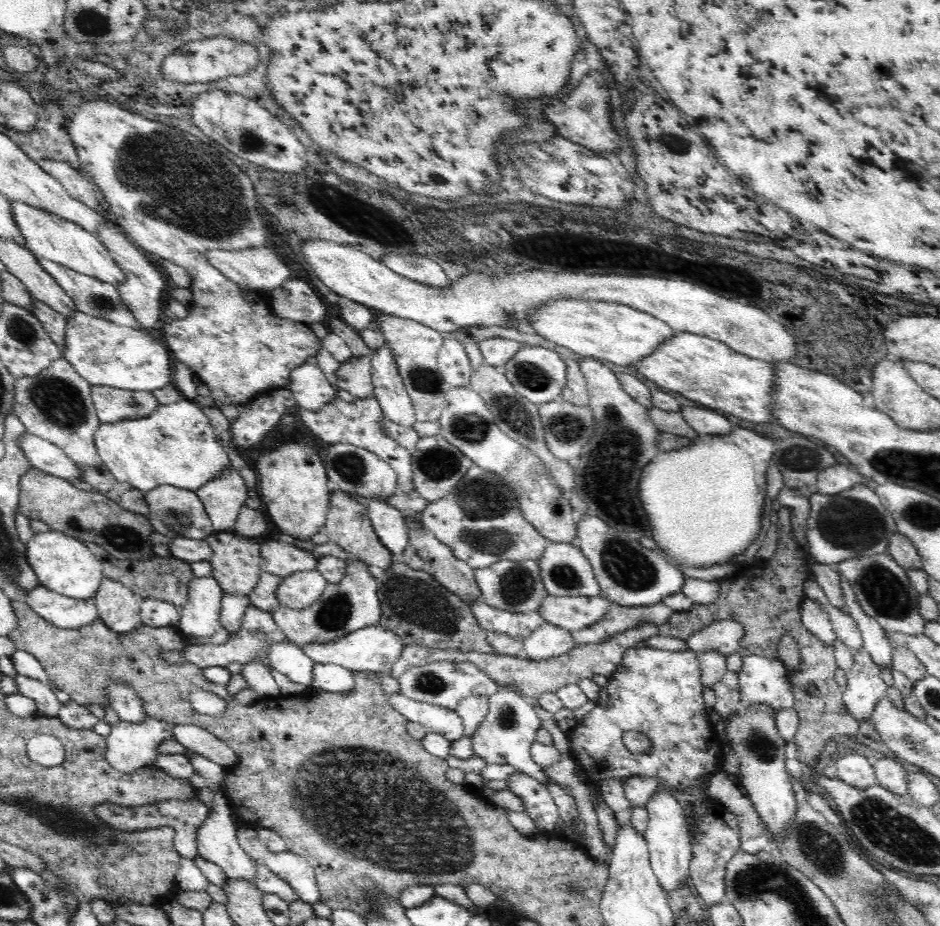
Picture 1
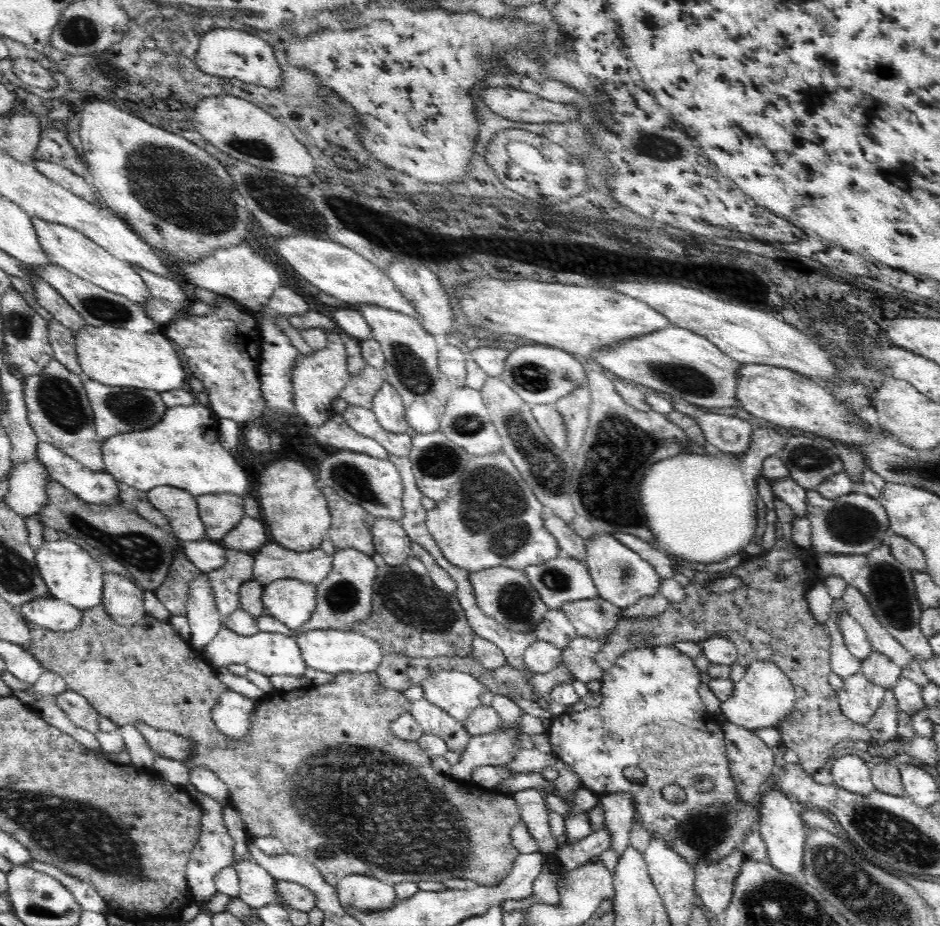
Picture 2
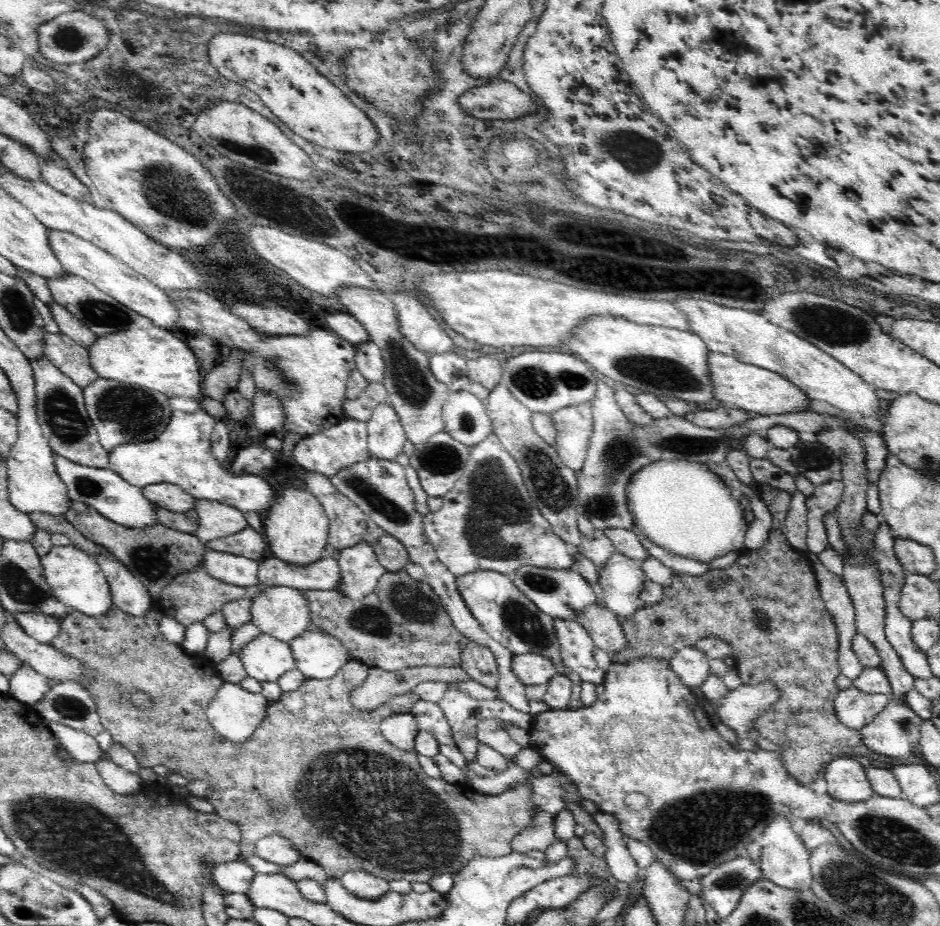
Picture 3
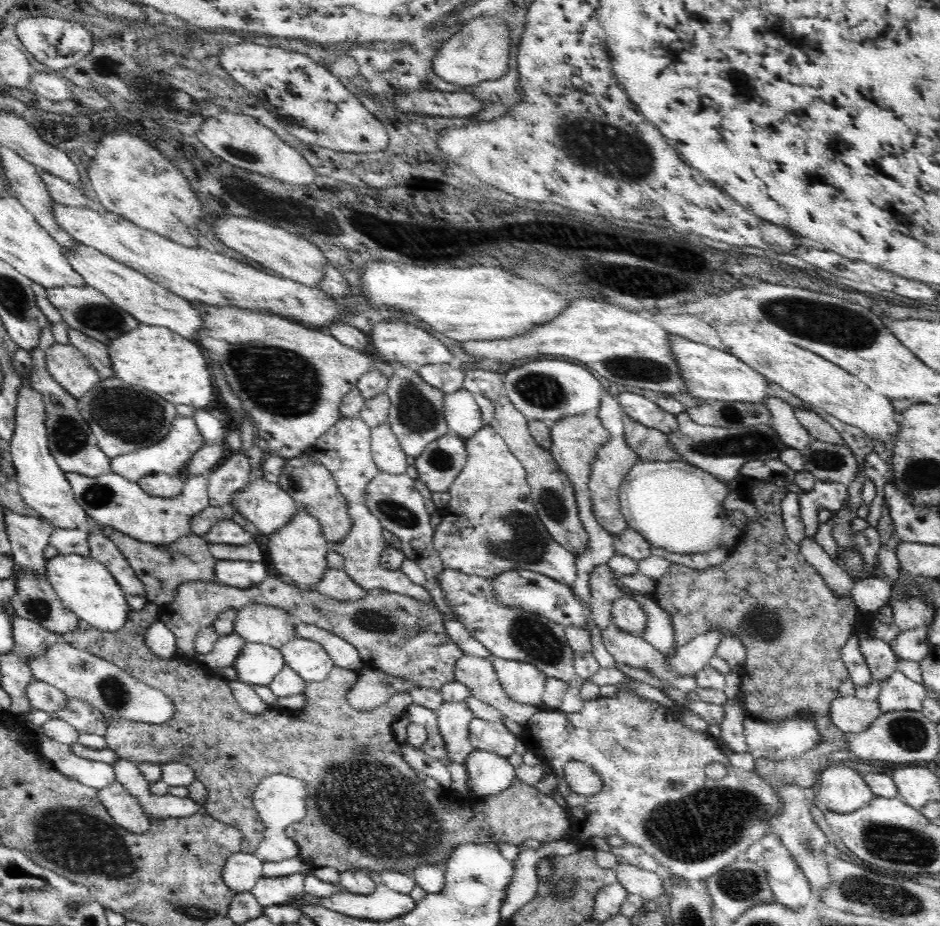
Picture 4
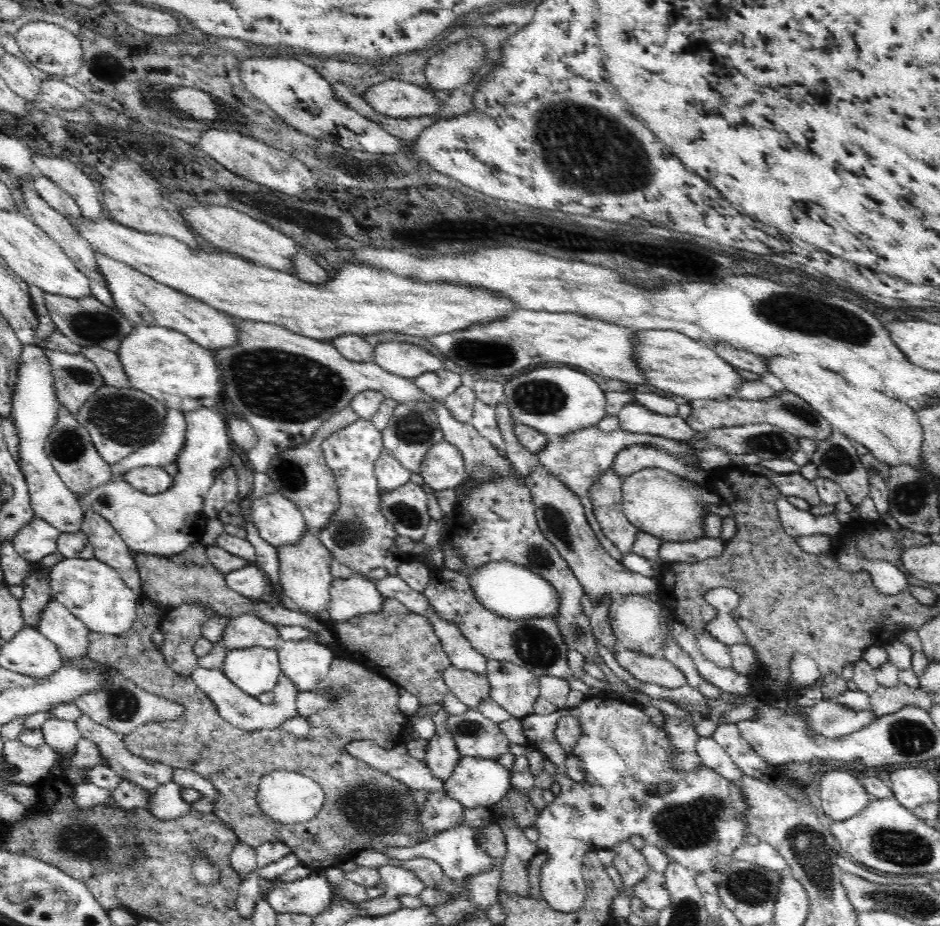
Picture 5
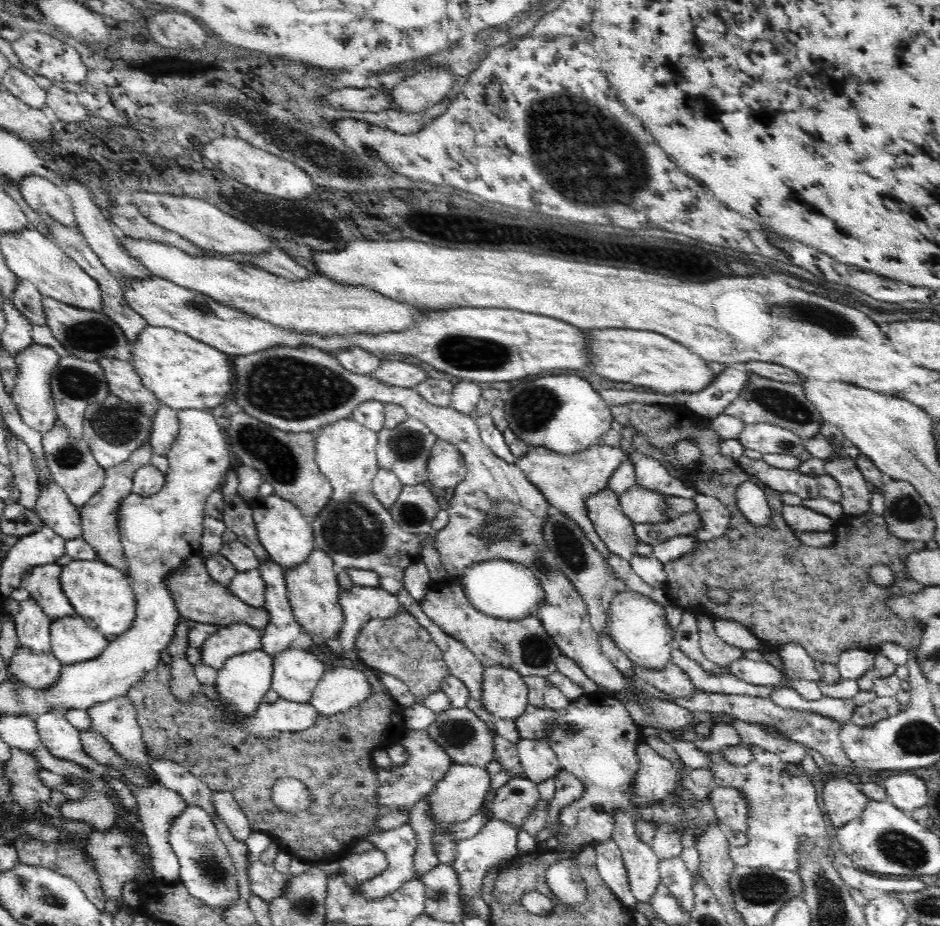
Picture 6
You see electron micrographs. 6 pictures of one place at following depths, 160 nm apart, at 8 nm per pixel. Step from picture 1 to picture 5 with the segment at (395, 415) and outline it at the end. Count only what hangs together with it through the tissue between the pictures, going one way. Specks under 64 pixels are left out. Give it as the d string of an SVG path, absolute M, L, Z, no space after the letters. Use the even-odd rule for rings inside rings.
M384 448L375 460L374 470L380 492L394 490L398 485L410 481L411 472L392 455L392 452Z

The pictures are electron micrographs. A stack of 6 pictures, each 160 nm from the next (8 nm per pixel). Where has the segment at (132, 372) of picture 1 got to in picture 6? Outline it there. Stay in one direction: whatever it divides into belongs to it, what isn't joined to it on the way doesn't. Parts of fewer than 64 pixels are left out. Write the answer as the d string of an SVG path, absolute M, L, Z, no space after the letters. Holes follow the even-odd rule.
M146 326L136 341L131 344L131 363L139 376L142 386L161 400L161 404L178 410L211 410L225 402L230 394L230 378L233 378L230 356L203 344L202 342L174 331L172 328Z

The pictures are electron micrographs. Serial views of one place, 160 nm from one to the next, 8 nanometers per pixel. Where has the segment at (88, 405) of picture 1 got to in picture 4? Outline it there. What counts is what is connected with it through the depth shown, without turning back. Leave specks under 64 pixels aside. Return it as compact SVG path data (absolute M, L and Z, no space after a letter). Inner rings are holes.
M32 281L31 287L35 292L35 299L37 305L40 307L42 313L46 315L49 321L49 326L46 331L43 331L40 344L38 348L30 351L31 354L31 367L30 374L34 390L39 392L42 397L43 407L45 410L45 425L47 428L47 437L49 440L49 449L58 461L60 468L64 472L78 472L85 474L85 476L102 476L111 472L111 458L102 451L94 431L84 419L80 409L78 409L78 398L74 397L64 385L58 383L52 373L48 371L46 366L45 350L55 343L54 336L52 335L52 322L63 321L63 316L60 311L50 302L48 298L48 289L42 284Z

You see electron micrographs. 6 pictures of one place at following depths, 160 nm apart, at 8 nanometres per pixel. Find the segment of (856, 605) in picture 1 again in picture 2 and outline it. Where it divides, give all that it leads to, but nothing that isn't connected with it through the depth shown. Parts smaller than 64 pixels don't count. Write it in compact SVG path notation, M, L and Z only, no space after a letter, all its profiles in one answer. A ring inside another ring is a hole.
M872 648L868 658L861 661L861 671L873 682L883 688L894 688L901 676L901 667L893 662L886 654Z

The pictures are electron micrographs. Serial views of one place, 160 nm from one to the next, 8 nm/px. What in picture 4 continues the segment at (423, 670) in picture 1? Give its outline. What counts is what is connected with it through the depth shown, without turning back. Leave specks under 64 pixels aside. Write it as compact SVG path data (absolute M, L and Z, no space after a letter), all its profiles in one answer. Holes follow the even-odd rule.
M445 701L436 712L439 717L438 734L442 734L446 742L447 764L464 764L475 750L470 741L474 712L464 701Z

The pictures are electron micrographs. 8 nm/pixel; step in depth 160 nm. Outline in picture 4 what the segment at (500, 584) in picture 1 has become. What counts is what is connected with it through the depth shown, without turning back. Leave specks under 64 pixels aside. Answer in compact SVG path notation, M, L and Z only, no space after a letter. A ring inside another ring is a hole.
M445 568L440 574L442 589L448 593L448 601L454 605L456 617L470 634L478 639L494 657L506 660L530 661L548 677L555 677L576 689L586 682L575 672L574 654L568 644L565 627L541 614L520 607L504 604L496 593L494 579L469 575Z

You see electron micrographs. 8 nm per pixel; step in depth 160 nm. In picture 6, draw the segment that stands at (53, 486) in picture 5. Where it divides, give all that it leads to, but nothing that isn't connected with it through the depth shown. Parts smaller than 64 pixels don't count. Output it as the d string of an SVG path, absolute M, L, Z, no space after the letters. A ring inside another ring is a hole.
M33 344L15 355L17 379L11 397L22 422L32 431L39 432L42 435L50 432L59 421L51 387L51 378L59 364L59 358L59 354L56 354L53 348L40 344ZM50 479L42 483L34 511L41 521L68 540L81 534L81 512L70 502L66 491L58 481Z

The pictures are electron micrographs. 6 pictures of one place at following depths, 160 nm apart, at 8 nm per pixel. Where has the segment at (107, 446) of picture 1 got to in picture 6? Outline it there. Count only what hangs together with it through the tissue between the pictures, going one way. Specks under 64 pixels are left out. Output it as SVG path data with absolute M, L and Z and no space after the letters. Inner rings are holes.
M161 404L153 416L154 433L149 440L151 454L168 456L170 448L179 434L178 413L173 408ZM272 494L268 497L258 498L251 503L251 507L258 538L266 548L268 556L282 565L284 571L286 567L306 560L313 549L313 527L294 503Z

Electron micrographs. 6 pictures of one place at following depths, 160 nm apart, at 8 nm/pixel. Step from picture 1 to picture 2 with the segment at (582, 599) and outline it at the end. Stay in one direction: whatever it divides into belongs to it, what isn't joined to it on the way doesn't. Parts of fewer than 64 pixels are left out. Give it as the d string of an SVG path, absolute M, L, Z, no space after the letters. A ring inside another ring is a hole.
M598 596L566 601L558 608L566 615L578 636L596 637L613 631L623 609Z

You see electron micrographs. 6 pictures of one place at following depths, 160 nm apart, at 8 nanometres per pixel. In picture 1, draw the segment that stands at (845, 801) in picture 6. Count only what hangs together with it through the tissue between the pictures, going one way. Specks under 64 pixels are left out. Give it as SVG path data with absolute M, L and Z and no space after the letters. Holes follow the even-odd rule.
M865 752L840 754L836 759L836 766L837 777L846 781L846 784L861 789L877 784L874 767L866 760Z

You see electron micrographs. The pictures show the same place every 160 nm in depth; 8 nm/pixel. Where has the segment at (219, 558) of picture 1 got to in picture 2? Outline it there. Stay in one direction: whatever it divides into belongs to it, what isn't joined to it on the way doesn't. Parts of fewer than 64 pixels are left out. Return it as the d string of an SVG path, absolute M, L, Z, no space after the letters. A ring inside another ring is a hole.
M223 547L223 558L225 558L225 561L218 568L207 573L207 575L211 580L220 613L226 617L240 608L240 588L246 581L254 579L255 558L254 553L230 547Z

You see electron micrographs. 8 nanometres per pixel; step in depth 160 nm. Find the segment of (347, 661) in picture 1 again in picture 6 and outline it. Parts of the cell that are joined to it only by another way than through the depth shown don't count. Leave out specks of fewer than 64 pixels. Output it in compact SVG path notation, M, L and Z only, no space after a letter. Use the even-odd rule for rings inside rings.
M313 647L287 648L274 658L274 689L285 700L310 703L314 690L329 670Z

